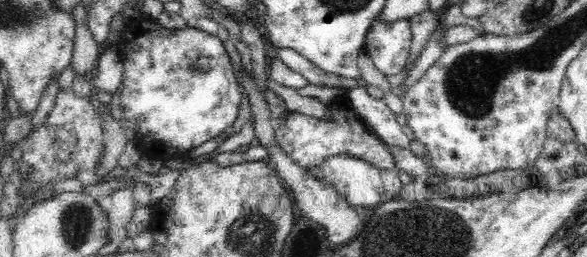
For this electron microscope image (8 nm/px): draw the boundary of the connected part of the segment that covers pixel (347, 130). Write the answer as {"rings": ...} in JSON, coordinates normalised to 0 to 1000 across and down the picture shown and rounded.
{"rings":[[[571,374],[569,401],[562,401],[559,420],[562,463],[538,463],[508,436],[494,436],[489,467],[467,510],[467,553],[474,553],[474,568],[518,661],[547,650],[554,619],[566,603],[593,599],[618,619],[647,665],[678,665],[658,556],[622,490],[608,432],[596,416],[589,377]]]}

